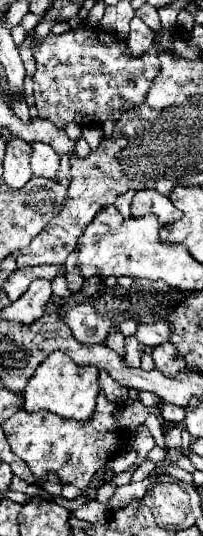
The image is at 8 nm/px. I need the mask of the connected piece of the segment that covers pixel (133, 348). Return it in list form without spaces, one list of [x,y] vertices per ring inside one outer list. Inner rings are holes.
[[[127,336],[125,340],[125,364],[127,366],[139,366],[141,364],[141,356],[145,354],[143,352],[143,344],[139,344],[139,340],[135,340],[135,336]]]

